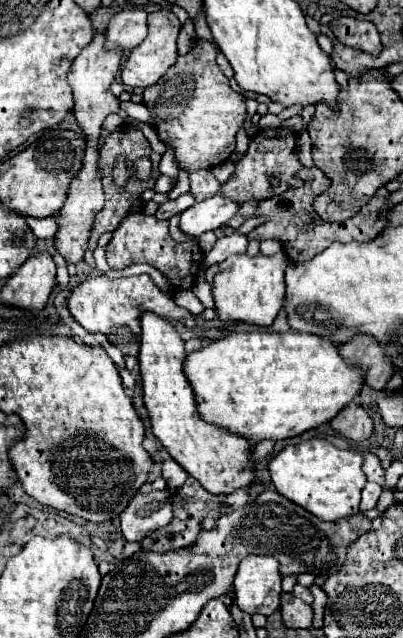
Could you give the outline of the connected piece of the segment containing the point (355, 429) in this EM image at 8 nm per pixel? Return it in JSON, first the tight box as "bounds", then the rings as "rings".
{"bounds":[331,402,373,442],"rings":[[[351,402],[331,420],[331,428],[349,440],[361,442],[373,434],[373,420],[363,406]]]}

